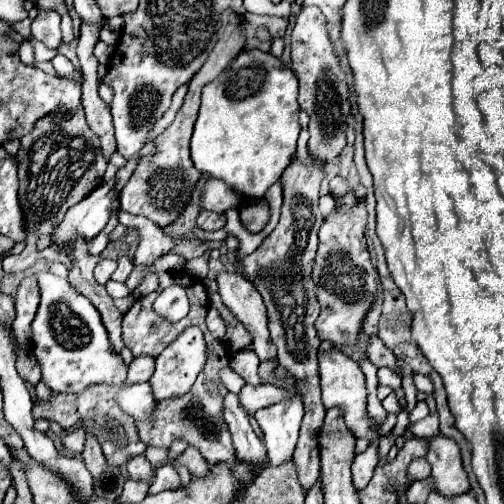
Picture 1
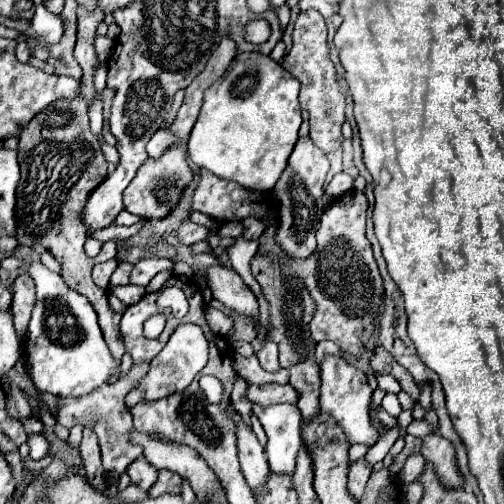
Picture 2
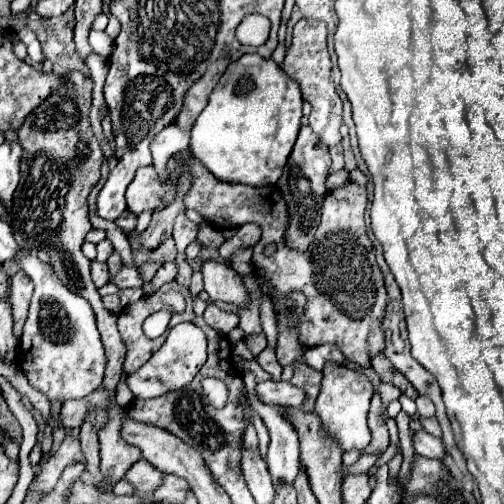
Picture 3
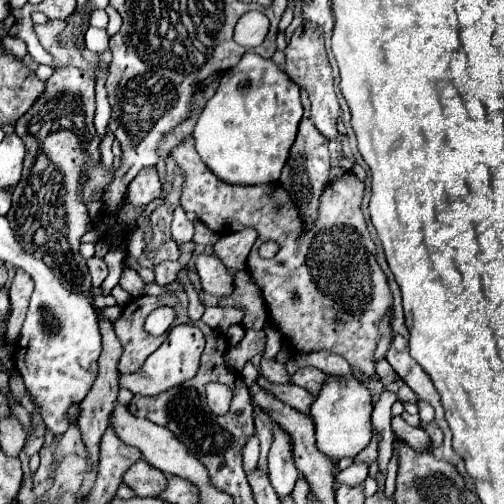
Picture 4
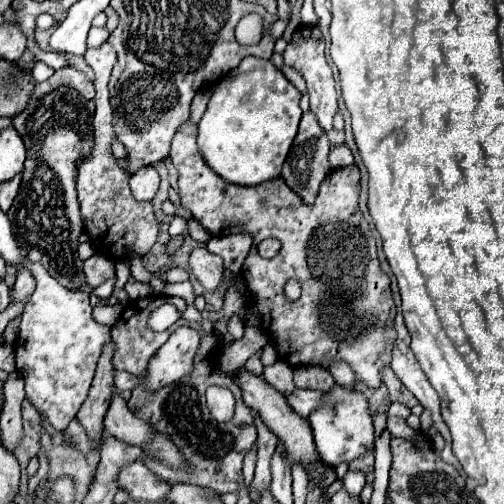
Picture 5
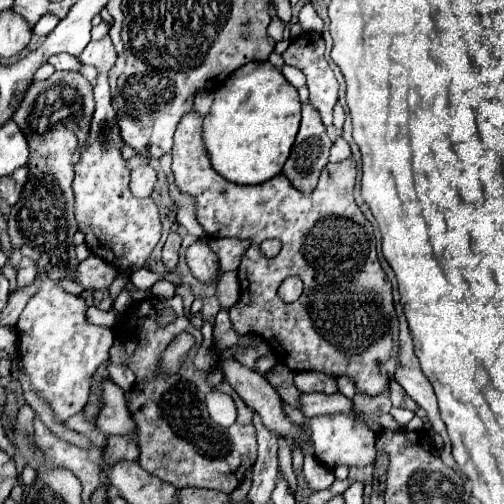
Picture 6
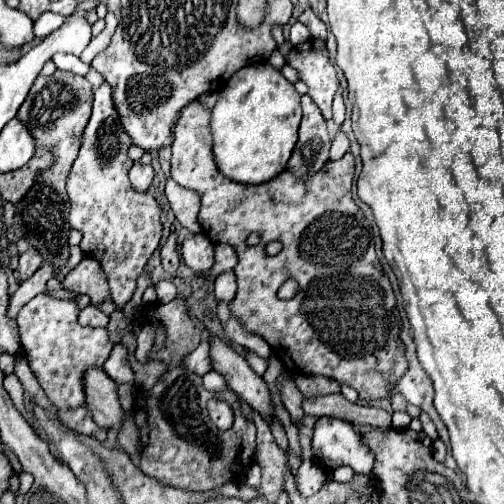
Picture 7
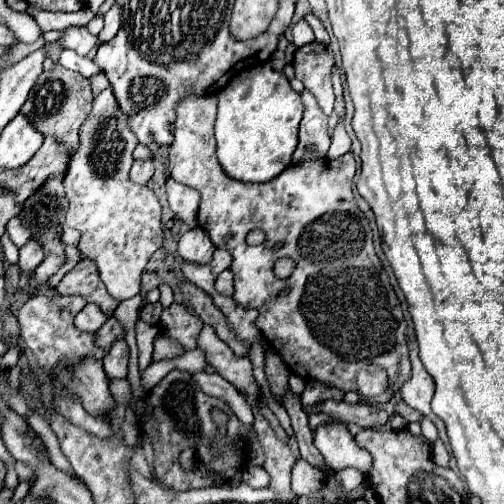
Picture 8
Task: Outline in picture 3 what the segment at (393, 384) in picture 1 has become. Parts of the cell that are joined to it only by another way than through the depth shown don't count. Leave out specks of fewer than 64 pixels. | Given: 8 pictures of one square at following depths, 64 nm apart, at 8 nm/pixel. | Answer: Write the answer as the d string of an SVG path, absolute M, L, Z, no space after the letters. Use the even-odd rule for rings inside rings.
M382 382L380 388L378 388L378 392L380 392L380 398L382 398L382 414L380 414L380 418L386 422L386 420L388 420L388 412L386 412L388 404L394 402L394 400L398 400L402 392L400 392L396 386L388 384L388 382Z

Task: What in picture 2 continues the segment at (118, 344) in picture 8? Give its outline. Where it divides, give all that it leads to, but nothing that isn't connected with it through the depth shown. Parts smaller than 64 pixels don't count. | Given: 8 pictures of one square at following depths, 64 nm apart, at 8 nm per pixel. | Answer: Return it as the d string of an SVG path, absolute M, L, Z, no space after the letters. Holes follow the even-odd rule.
M180 324L168 338L168 344L162 348L162 352L156 358L152 358L150 370L138 382L138 388L144 392L146 400L158 400L174 392L182 392L194 380L194 376L206 366L206 360L208 360L208 342L200 326Z

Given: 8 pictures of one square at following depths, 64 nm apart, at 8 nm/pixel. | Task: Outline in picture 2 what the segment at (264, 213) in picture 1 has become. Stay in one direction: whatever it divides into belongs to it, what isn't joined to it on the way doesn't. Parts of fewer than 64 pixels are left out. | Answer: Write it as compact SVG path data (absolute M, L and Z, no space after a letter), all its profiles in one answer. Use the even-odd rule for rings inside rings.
M256 218L244 220L244 232L242 232L244 240L258 240L262 232L264 232L264 224L260 220L256 220Z

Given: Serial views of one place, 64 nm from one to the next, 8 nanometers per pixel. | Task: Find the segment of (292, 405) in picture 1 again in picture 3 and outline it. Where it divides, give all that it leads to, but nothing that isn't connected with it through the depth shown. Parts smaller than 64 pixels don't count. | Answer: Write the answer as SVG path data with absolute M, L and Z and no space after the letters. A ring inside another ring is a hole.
M246 371L242 376L245 388L248 392L250 406L260 414L264 424L270 432L270 446L266 454L268 472L274 480L274 486L286 486L294 484L296 476L300 474L300 460L298 460L298 436L294 428L286 422L284 410L280 406L268 406L258 400L258 396L252 392L256 387L254 375Z

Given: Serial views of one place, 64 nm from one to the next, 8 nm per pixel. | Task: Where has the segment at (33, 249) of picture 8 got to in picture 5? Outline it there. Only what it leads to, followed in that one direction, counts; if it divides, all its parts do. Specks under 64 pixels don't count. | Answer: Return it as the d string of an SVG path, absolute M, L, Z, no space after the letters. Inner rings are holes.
M18 264L18 278L12 288L12 300L26 302L30 298L30 294L34 292L34 286L36 286L36 280L34 280L32 272L24 264Z

